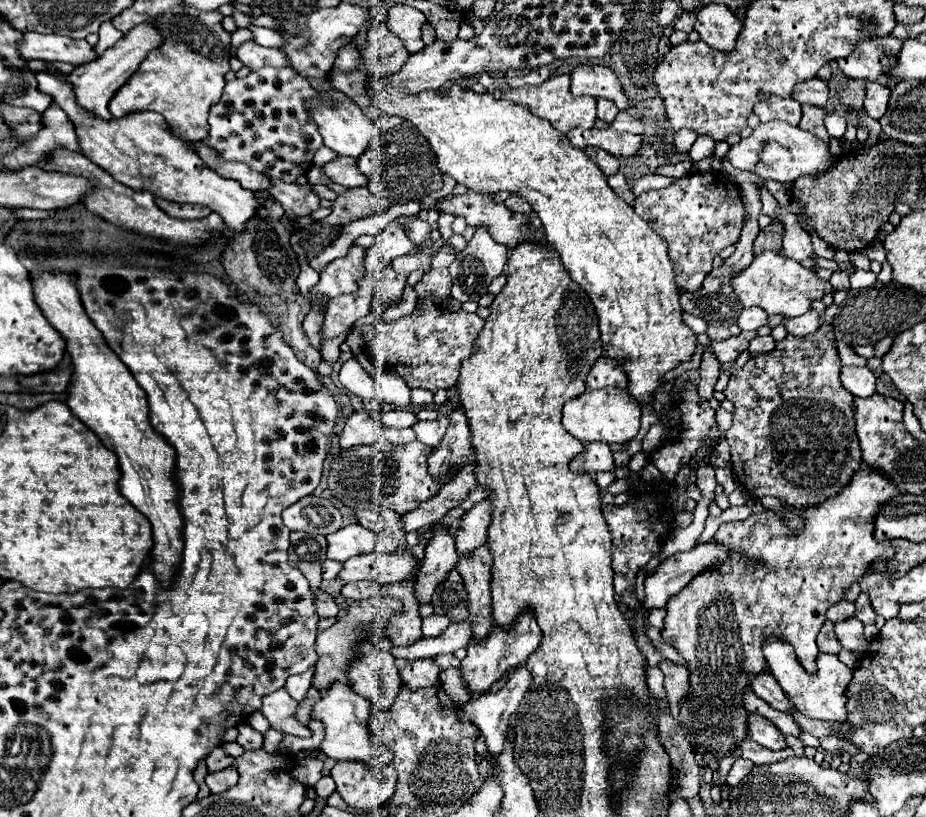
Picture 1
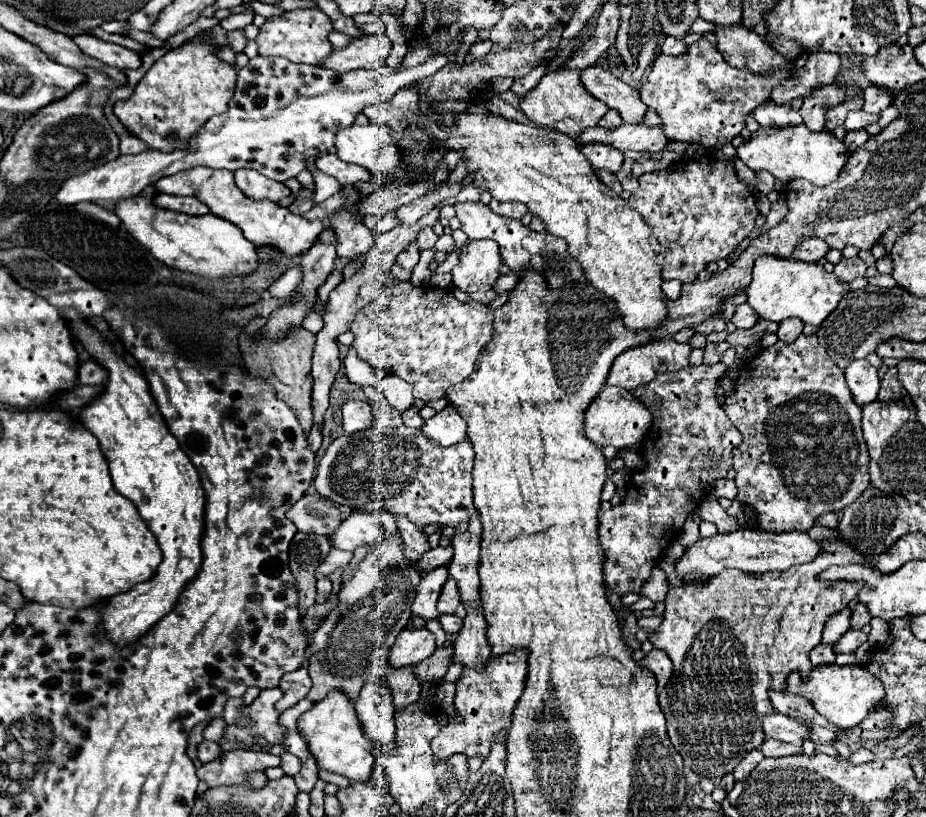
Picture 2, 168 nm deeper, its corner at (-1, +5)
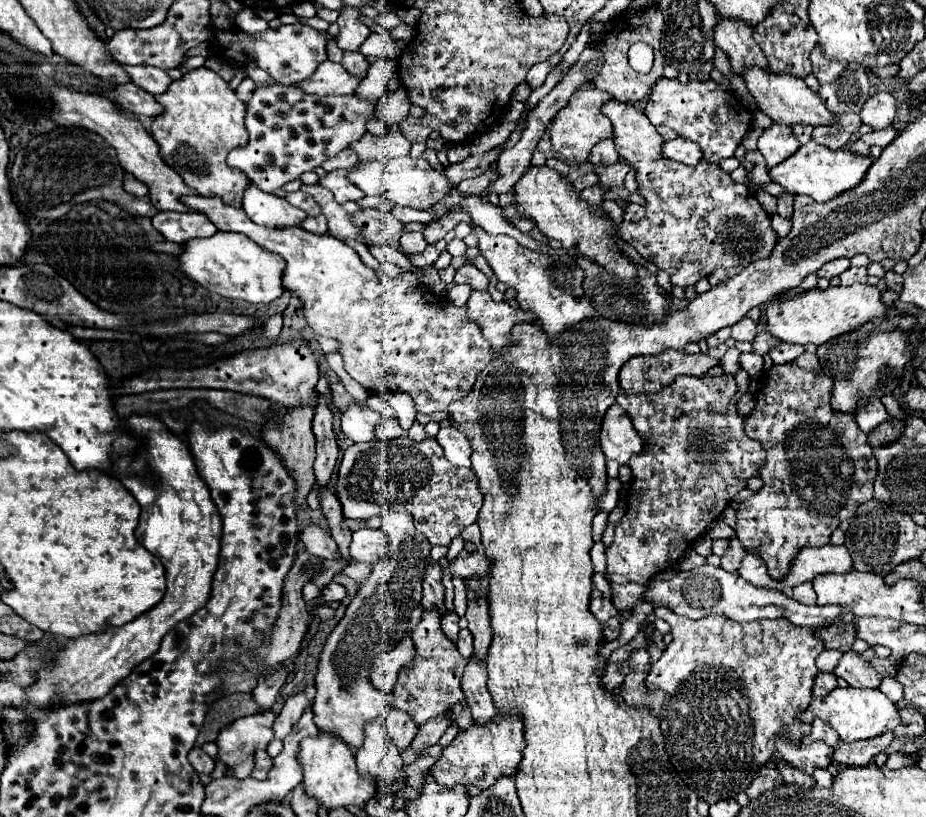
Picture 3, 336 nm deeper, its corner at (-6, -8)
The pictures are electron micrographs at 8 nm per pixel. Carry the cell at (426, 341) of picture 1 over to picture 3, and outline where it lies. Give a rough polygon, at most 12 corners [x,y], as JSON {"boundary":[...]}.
{"boundary":[[181,196],[285,258],[361,386],[447,412],[493,358],[445,296],[381,282],[343,240]]}

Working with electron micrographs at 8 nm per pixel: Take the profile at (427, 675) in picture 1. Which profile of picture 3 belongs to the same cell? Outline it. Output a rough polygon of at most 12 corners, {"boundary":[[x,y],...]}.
{"boundary":[[389,708],[385,728],[399,750],[409,748],[417,724],[409,712]]}

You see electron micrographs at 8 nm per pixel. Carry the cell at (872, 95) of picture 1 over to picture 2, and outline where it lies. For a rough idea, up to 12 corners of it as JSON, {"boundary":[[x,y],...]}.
{"boundary":[[876,85],[864,89],[864,111],[880,113],[892,95]]}

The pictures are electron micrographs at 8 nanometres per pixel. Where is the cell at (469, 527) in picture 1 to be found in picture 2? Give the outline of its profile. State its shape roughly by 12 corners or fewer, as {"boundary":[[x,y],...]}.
{"boundary":[[472,515],[468,531],[452,537],[448,573],[460,601],[480,603],[478,577],[482,523]]}

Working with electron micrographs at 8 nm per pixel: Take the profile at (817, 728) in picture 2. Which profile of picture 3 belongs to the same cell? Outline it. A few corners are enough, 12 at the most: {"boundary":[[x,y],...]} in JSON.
{"boundary":[[891,732],[853,744],[839,742],[833,762],[869,766],[893,742]]}

